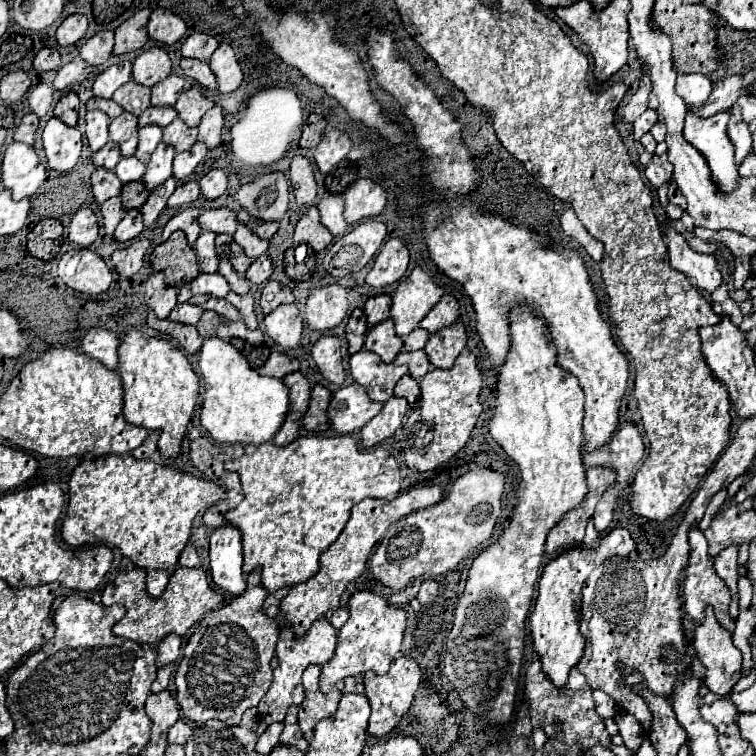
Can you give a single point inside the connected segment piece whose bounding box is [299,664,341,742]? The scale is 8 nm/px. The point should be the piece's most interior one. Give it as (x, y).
(317, 705)

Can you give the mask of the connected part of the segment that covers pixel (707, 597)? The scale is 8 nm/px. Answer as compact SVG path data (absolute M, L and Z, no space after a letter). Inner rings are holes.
M691 530L689 534L691 538L691 558L689 558L689 566L685 568L685 582L683 582L683 590L685 590L685 612L689 614L689 618L693 618L695 622L703 622L705 620L705 608L707 606L713 606L715 614L717 614L717 620L719 624L729 630L733 634L735 630L735 618L729 618L729 602L731 602L731 594L729 594L729 588L727 584L717 576L715 568L713 568L713 556L709 556L707 548L707 540L705 536L699 532L699 530Z

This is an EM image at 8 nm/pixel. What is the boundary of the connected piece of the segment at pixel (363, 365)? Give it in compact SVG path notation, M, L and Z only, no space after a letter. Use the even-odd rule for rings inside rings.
M361 350L351 356L351 374L357 384L365 386L369 398L373 402L387 402L393 396L393 388L403 374L407 374L407 366L385 364L377 354L369 350Z

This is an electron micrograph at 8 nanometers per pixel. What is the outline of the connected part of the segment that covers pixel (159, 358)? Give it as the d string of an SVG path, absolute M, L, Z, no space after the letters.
M129 330L119 346L117 372L125 388L125 420L149 430L161 430L157 448L163 460L175 460L181 454L187 424L191 422L199 396L199 378L193 372L187 356L167 340L149 338L141 334L141 330Z

